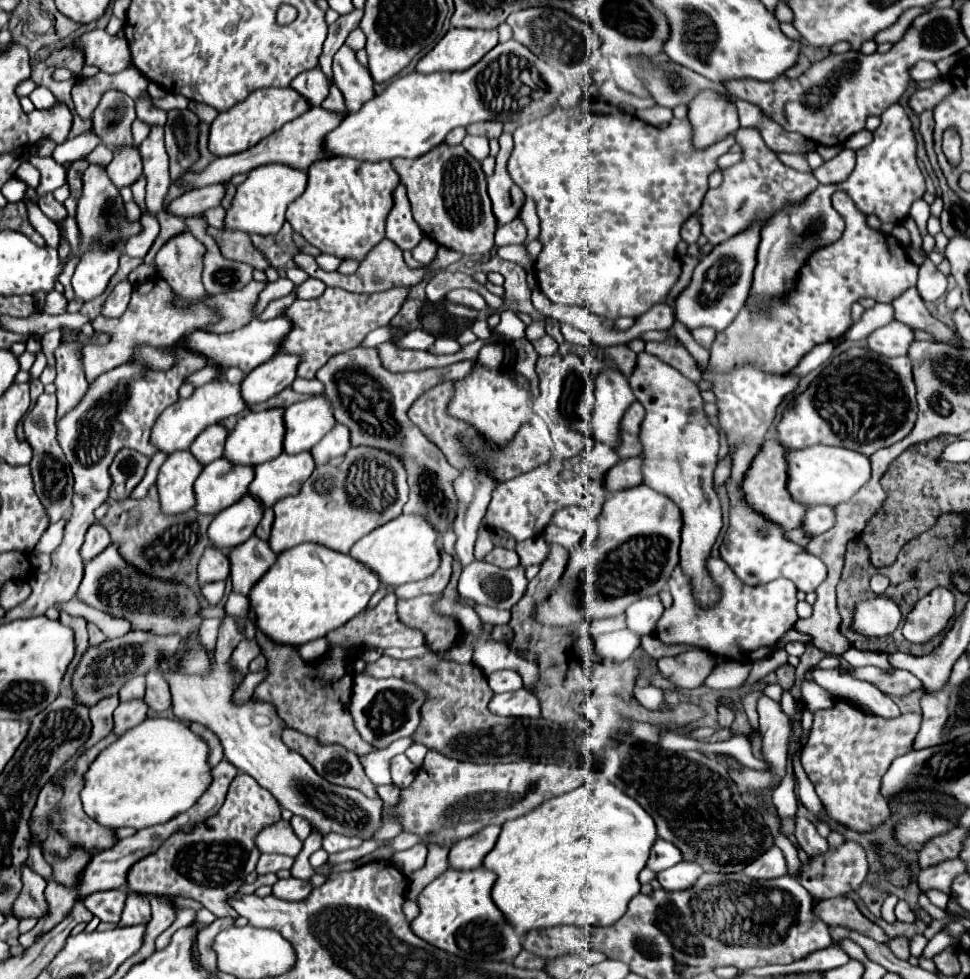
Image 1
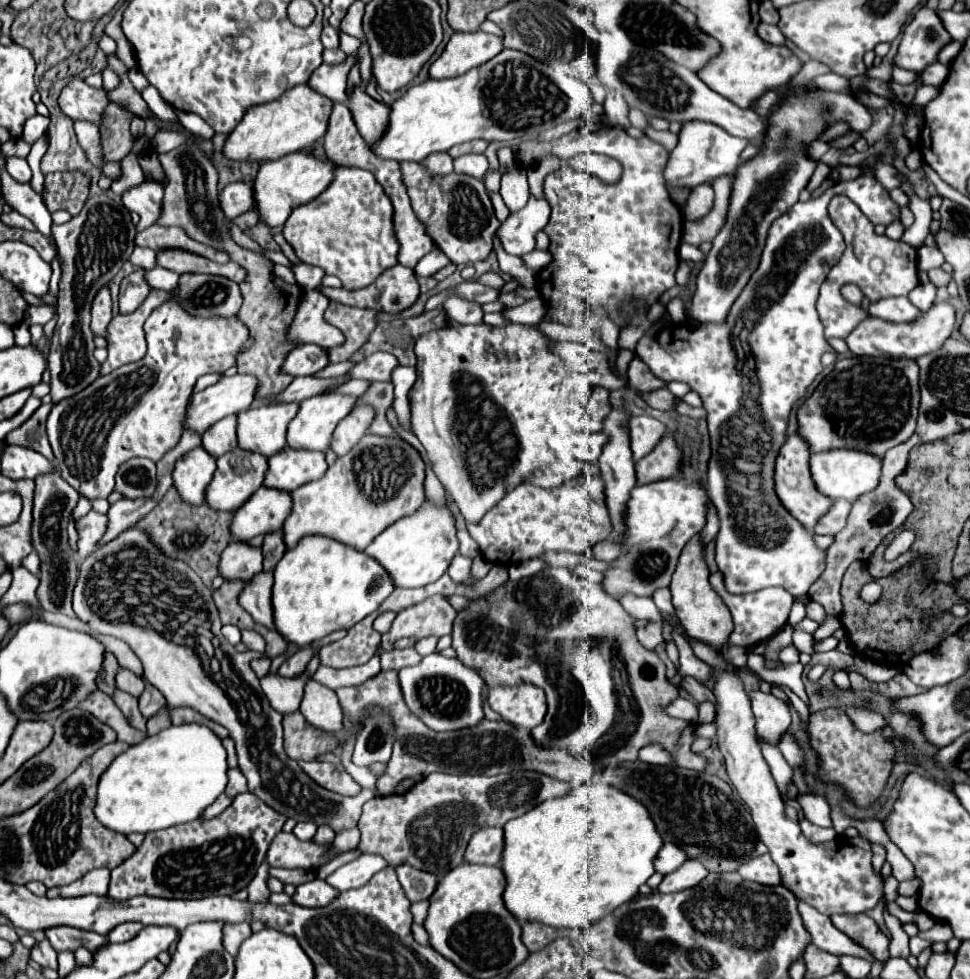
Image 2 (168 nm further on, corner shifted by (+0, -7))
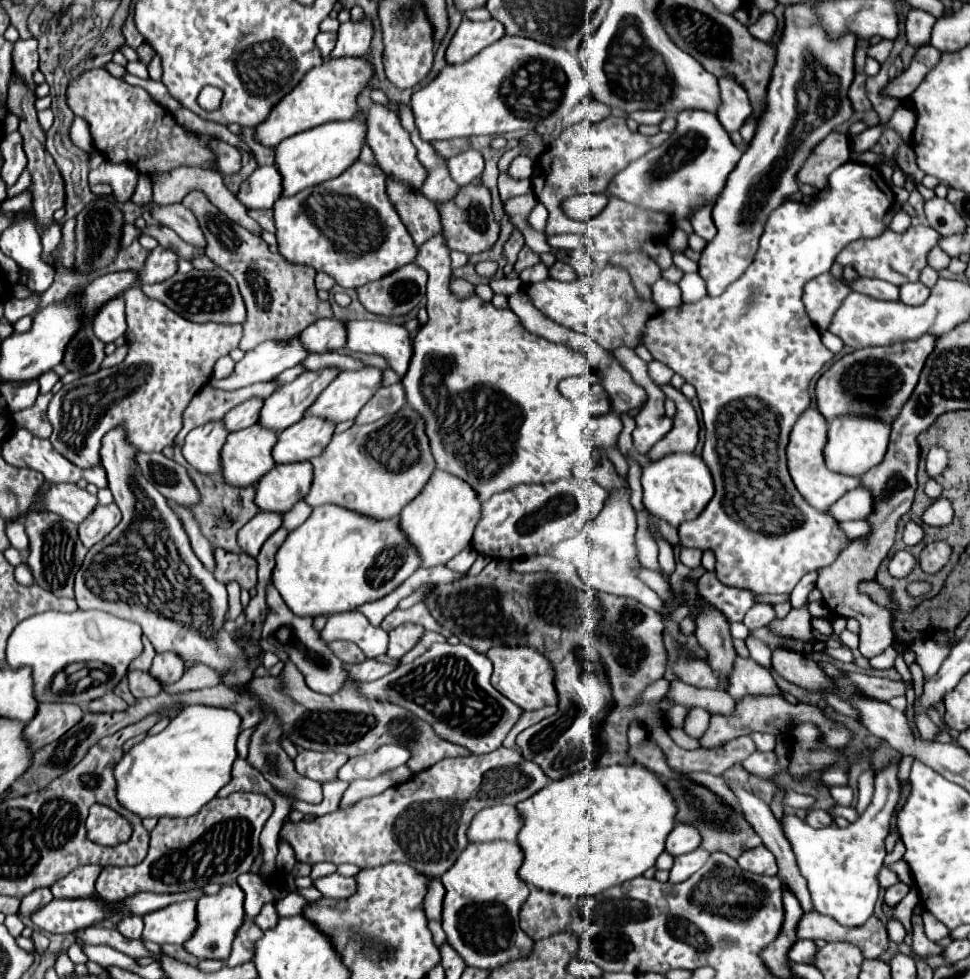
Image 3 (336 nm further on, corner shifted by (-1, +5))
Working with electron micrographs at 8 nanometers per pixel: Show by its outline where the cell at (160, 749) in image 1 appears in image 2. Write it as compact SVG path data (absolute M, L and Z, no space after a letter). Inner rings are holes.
M186 723L176 727L172 725L160 731L158 735L150 735L140 745L130 747L128 751L124 751L114 759L114 763L106 769L106 773L100 779L94 813L102 825L124 835L150 833L172 825L188 823L198 819L204 813L204 809L212 805L218 799L218 795L226 789L228 783L226 771L228 771L226 749L222 745L222 739L212 729L198 723Z

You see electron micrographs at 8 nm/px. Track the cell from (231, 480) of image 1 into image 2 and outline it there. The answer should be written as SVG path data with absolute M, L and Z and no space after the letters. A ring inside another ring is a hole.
M240 447L228 451L226 455L218 457L218 469L214 473L212 483L206 489L206 503L210 503L210 507L214 507L216 511L240 509L242 503L246 503L246 499L250 499L250 495L254 495L254 491L262 487L266 469L268 469L268 459L260 453L246 451Z

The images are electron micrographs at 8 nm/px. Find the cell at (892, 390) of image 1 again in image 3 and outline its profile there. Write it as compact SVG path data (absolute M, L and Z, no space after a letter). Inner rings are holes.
M923 335L917 341L895 343L889 347L867 347L857 349L853 353L837 359L817 381L815 397L817 411L827 419L835 419L839 415L863 415L873 417L883 423L893 423L899 417L903 403L911 397L919 373L925 365L925 359L935 347L933 335Z

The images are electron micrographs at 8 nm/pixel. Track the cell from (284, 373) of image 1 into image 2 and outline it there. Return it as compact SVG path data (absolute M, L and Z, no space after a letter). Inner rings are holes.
M306 343L306 345L296 347L286 357L286 363L284 363L282 371L292 375L292 377L304 377L304 375L312 375L312 373L324 369L328 363L330 363L328 361L328 351L324 347Z

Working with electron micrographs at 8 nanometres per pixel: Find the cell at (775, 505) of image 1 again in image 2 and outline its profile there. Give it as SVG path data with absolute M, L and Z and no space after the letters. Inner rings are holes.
M792 433L788 435L786 443L782 445L780 449L780 455L778 455L778 463L776 463L776 491L778 491L778 497L782 499L782 505L806 527L806 529L812 529L818 519L832 507L832 499L822 495L816 487L814 487L814 481L812 481L812 475L810 475L810 465L808 465L808 459L810 459L810 451L808 451L808 443L798 435L798 433Z

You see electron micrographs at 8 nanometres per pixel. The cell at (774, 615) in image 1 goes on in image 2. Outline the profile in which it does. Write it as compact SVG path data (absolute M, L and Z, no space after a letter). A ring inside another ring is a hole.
M719 571L711 574L709 581L714 591L724 599L726 607L730 609L734 617L734 631L730 635L730 645L752 647L756 643L762 643L764 639L770 639L776 633L776 629L788 621L788 613L792 607L792 595L788 591L782 591L780 587L770 587L770 589L762 589L748 595L730 595L728 591L724 591L726 587L722 583L722 574Z

